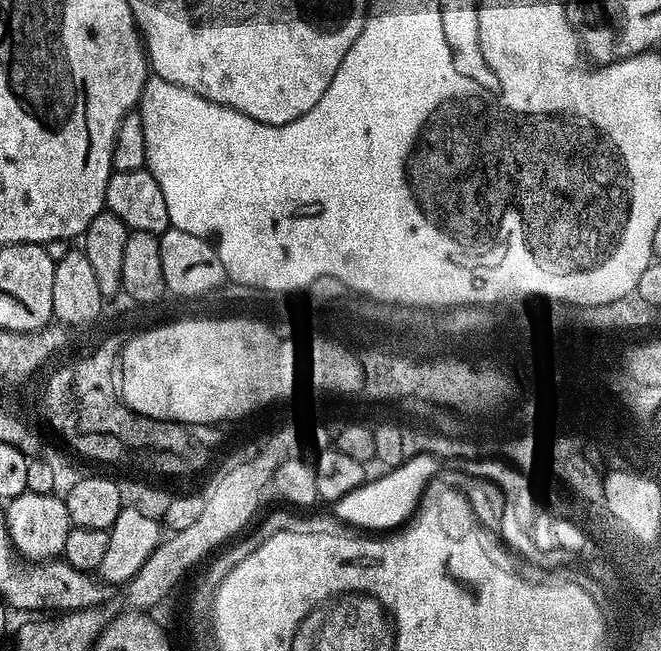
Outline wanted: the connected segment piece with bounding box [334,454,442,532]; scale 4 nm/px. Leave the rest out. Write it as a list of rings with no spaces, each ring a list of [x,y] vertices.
[[[433,454],[407,457],[399,467],[385,471],[384,476],[365,482],[358,490],[351,491],[338,500],[334,506],[334,513],[345,523],[360,530],[370,528],[378,530],[377,532],[384,532],[397,529],[419,507],[425,486],[439,475],[440,465],[442,465],[441,459]]]

